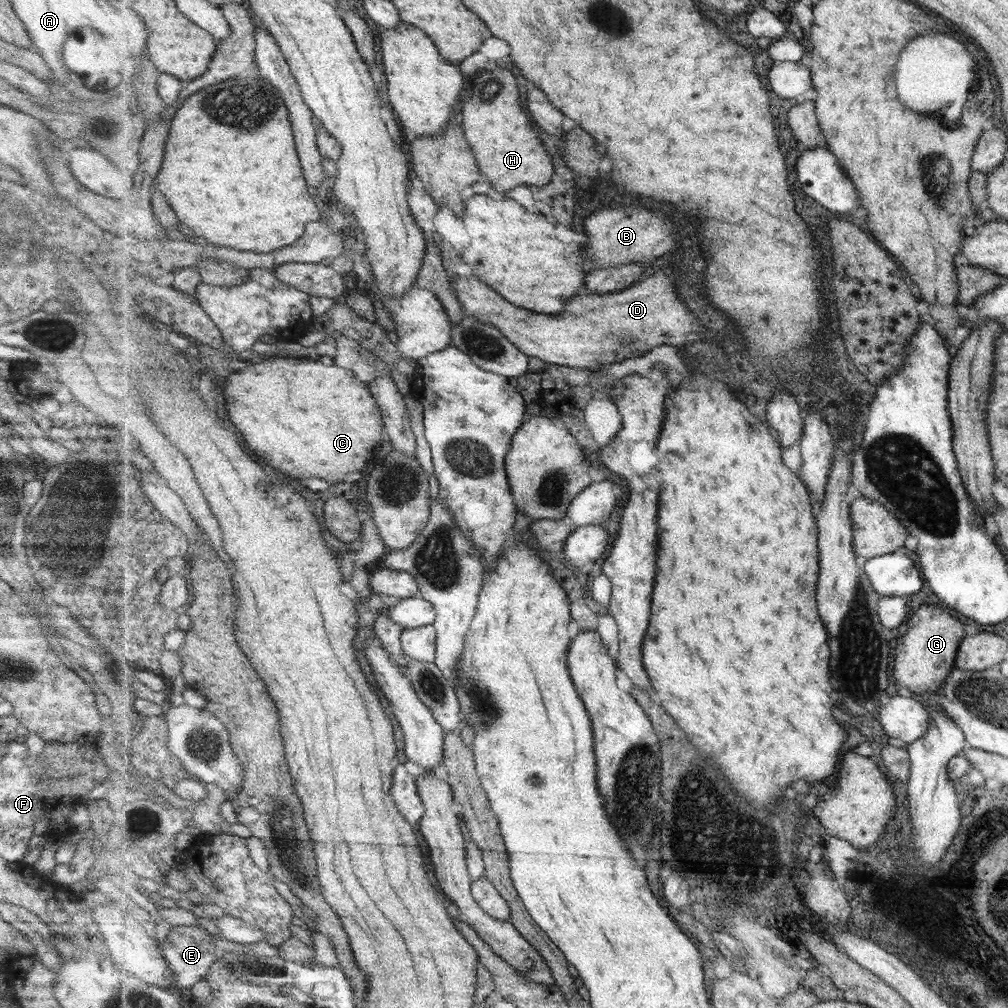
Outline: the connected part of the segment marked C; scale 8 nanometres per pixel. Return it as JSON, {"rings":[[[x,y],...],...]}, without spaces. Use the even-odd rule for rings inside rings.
{"rings":[[[271,358],[271,360],[265,362],[265,376],[261,374],[261,362],[257,362],[257,364],[251,364],[243,372],[231,374],[227,384],[225,384],[225,394],[229,396],[229,404],[227,404],[229,416],[237,424],[237,428],[243,430],[243,436],[245,436],[249,448],[253,448],[271,466],[283,470],[285,474],[289,474],[293,478],[301,478],[301,480],[305,480],[305,478],[323,478],[323,480],[329,480],[329,482],[341,482],[351,472],[361,473],[364,471],[363,468],[367,468],[367,464],[371,465],[377,458],[373,456],[373,448],[381,446],[381,442],[385,440],[387,434],[383,434],[383,414],[381,414],[380,406],[377,406],[377,400],[375,400],[375,396],[373,396],[371,391],[369,384],[359,380],[352,370],[337,366],[336,364],[325,366],[323,362],[315,362],[315,360],[307,360],[307,358],[289,358],[289,360],[287,358]],[[261,378],[265,382],[269,382],[269,386],[261,386]]]}

